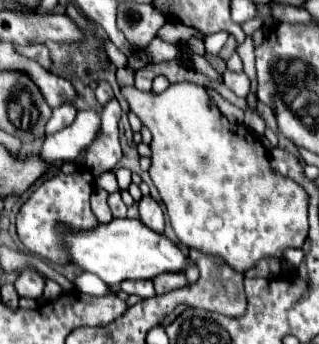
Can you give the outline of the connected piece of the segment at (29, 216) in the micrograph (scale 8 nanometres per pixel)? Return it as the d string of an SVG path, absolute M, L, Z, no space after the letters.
M81 167L71 175L65 175L61 171L53 173L49 179L45 179L39 189L35 189L27 201L21 205L19 213L17 213L17 235L21 239L21 243L37 255L43 255L55 263L67 263L67 255L63 251L63 247L59 245L59 237L55 231L57 221L63 221L67 225L71 225L73 229L89 229L97 225L95 215L91 213L89 207L89 197L93 193L93 175L89 169Z

